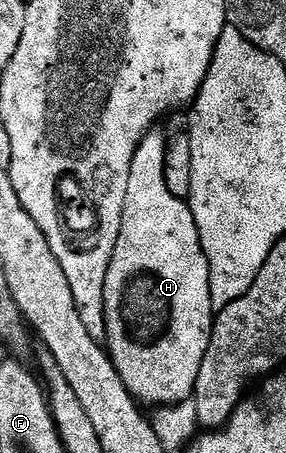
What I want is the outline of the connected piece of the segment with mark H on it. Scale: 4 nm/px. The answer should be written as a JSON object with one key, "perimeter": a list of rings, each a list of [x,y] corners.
{"perimeter":[[[155,133],[143,137],[129,168],[120,235],[109,260],[104,286],[105,349],[125,388],[136,402],[150,408],[175,406],[194,395],[213,321],[211,269],[201,248],[193,212],[184,199],[170,194],[165,184],[167,138]]]}

